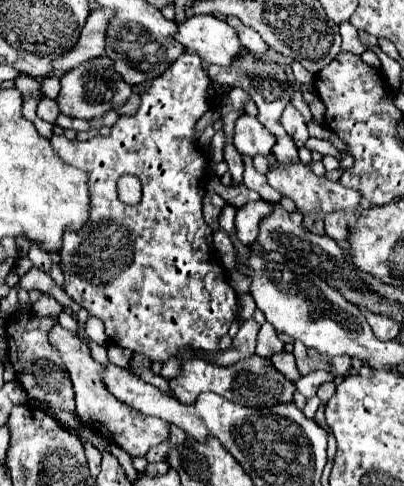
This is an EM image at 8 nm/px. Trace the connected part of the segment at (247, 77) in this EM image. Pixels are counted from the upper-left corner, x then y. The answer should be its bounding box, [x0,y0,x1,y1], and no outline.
[209,52,299,162]

